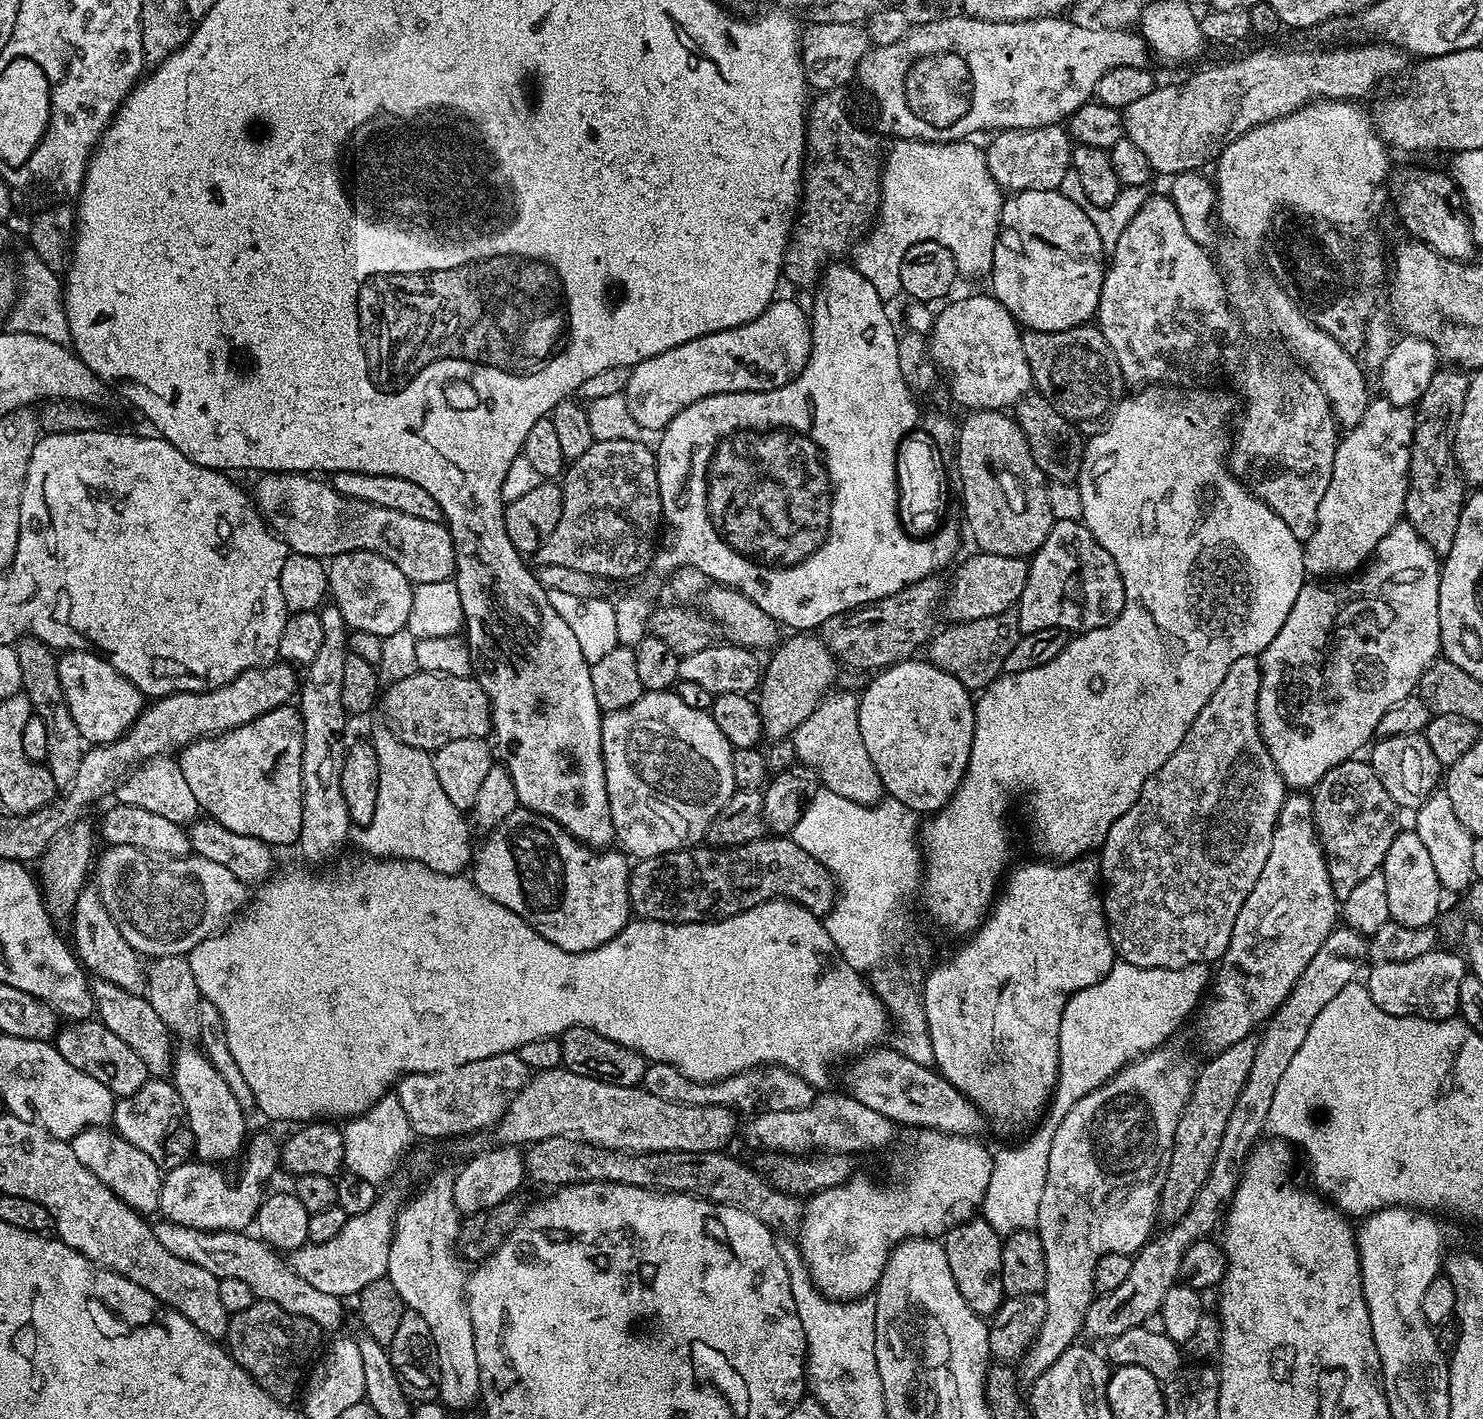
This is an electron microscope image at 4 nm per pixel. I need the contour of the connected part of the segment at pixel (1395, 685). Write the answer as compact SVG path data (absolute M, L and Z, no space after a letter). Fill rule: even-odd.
M1401 522L1394 526L1394 530L1390 530L1390 534L1386 534L1386 538L1382 538L1382 542L1378 542L1374 559L1359 574L1341 579L1339 582L1305 583L1298 598L1294 598L1294 610L1290 610L1290 614L1286 614L1286 622L1282 626L1282 630L1278 630L1274 642L1270 642L1270 646L1266 646L1266 650L1261 652L1258 657L1260 689L1256 707L1256 717L1264 745L1268 748L1270 758L1274 758L1274 766L1289 789L1315 789L1316 783L1330 770L1334 770L1334 766L1353 759L1359 753L1356 751L1364 743L1367 745L1376 736L1376 727L1378 722L1382 722L1382 714L1386 714L1386 710L1390 710L1396 704L1401 704L1404 699L1417 691L1422 674L1441 655L1440 627L1438 626L1440 566L1441 561L1436 553L1430 550L1430 546L1426 546L1426 542L1422 542L1418 530L1414 530L1414 526L1410 526L1407 522Z

